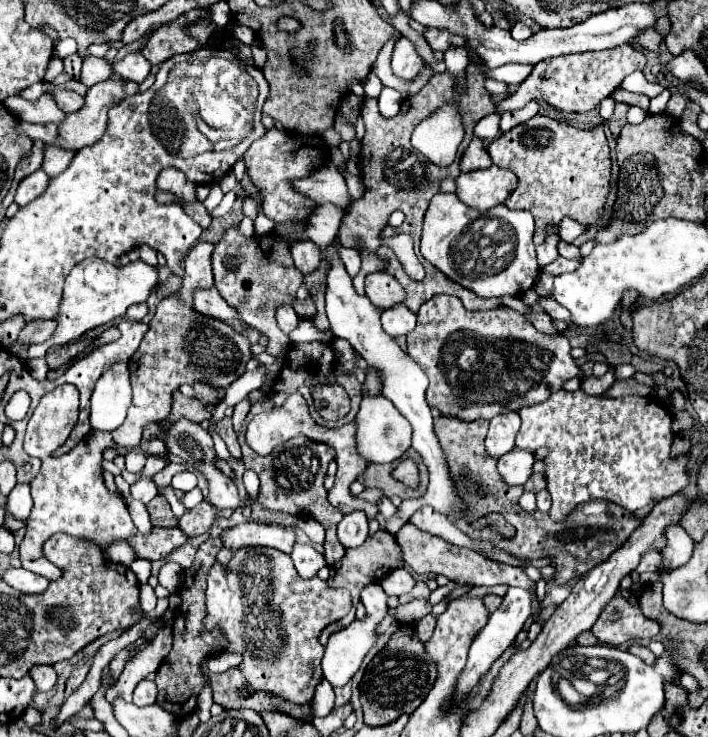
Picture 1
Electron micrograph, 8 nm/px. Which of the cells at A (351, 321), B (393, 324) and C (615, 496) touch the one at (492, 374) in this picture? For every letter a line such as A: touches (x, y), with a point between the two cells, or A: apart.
A: touches (424, 372)
B: touches (415, 324)
C: touches (539, 402)

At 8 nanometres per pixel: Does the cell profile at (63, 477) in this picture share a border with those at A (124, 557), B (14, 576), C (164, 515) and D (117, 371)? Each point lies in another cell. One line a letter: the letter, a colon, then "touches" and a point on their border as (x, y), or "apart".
A: touches (115, 543)
B: touches (36, 573)
C: apart
D: touches (101, 430)

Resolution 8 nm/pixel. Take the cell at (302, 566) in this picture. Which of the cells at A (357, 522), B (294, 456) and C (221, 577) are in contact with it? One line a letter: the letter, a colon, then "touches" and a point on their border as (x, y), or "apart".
A: apart
B: touches (325, 558)
C: touches (297, 571)

